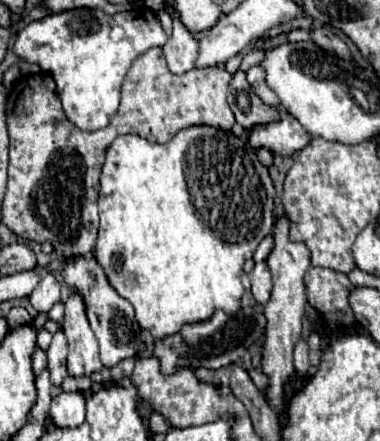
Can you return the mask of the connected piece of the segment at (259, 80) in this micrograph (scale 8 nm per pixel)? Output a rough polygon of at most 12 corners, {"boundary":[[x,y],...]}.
{"boundary":[[262,65],[248,69],[248,83],[266,105],[280,109],[280,99],[266,85]]}

